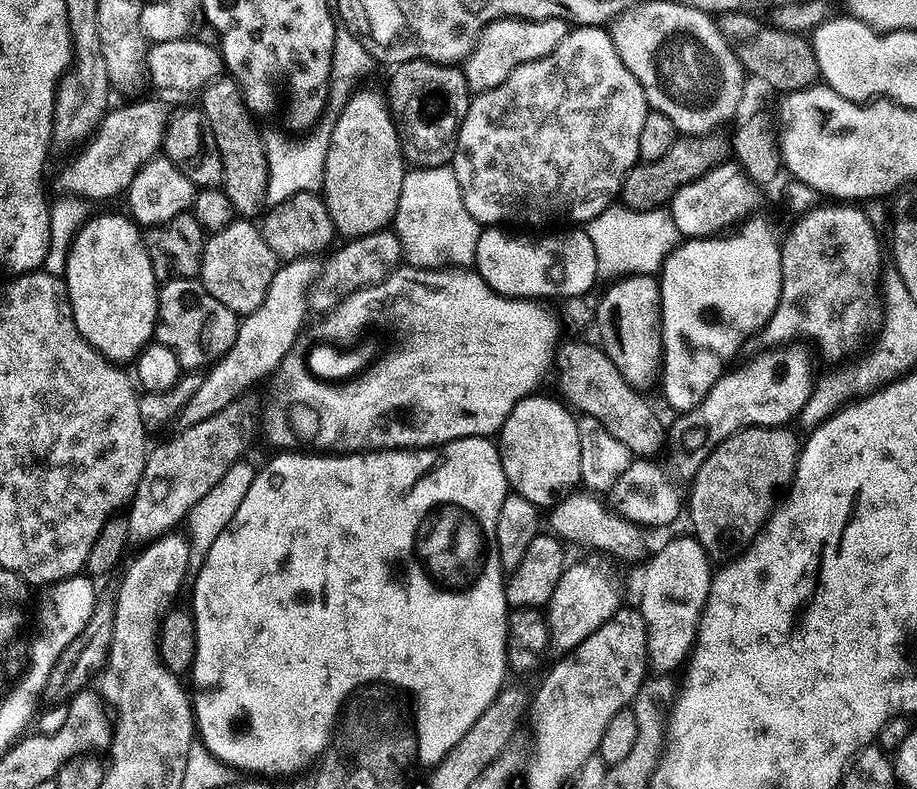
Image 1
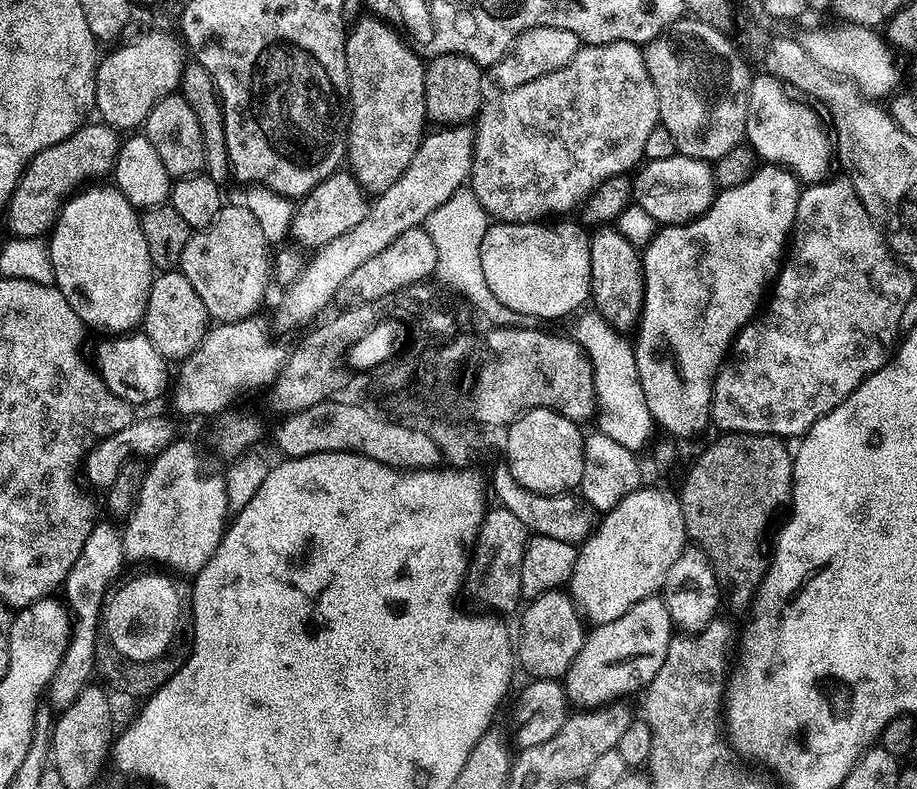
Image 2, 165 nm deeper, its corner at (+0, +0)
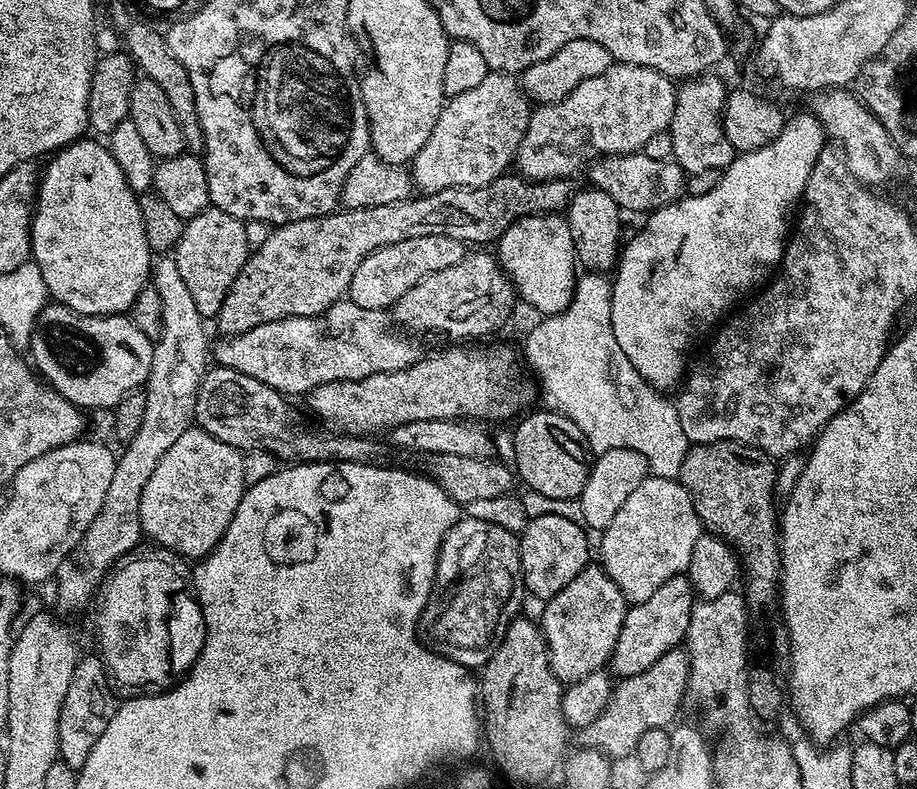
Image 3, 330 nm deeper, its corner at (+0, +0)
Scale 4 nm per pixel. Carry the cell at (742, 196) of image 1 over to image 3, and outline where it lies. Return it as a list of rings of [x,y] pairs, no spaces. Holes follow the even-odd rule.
[[[643,151],[631,152],[625,156],[606,156],[597,159],[587,169],[591,187],[600,188],[625,213],[644,212],[651,214],[657,208],[664,208],[681,199],[686,192],[686,173],[679,164],[672,160],[659,160],[658,158],[646,158]]]

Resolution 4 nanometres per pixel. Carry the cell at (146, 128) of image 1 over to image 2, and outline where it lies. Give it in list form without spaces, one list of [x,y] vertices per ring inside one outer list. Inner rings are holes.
[[[103,122],[92,123],[85,123],[84,127],[67,136],[62,142],[42,150],[25,166],[14,194],[8,199],[6,209],[8,222],[17,237],[43,237],[51,233],[60,217],[60,210],[69,197],[85,182],[99,181],[96,180],[99,176],[104,176],[107,172],[109,175],[115,169],[121,137],[116,137],[119,136],[117,129],[110,128]]]

